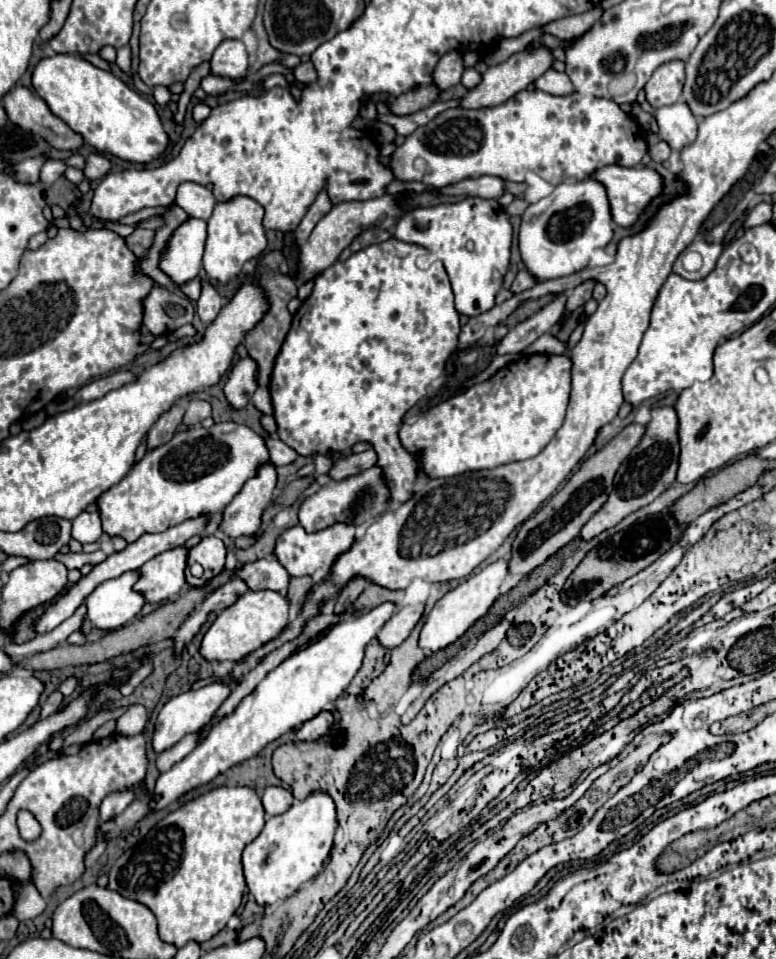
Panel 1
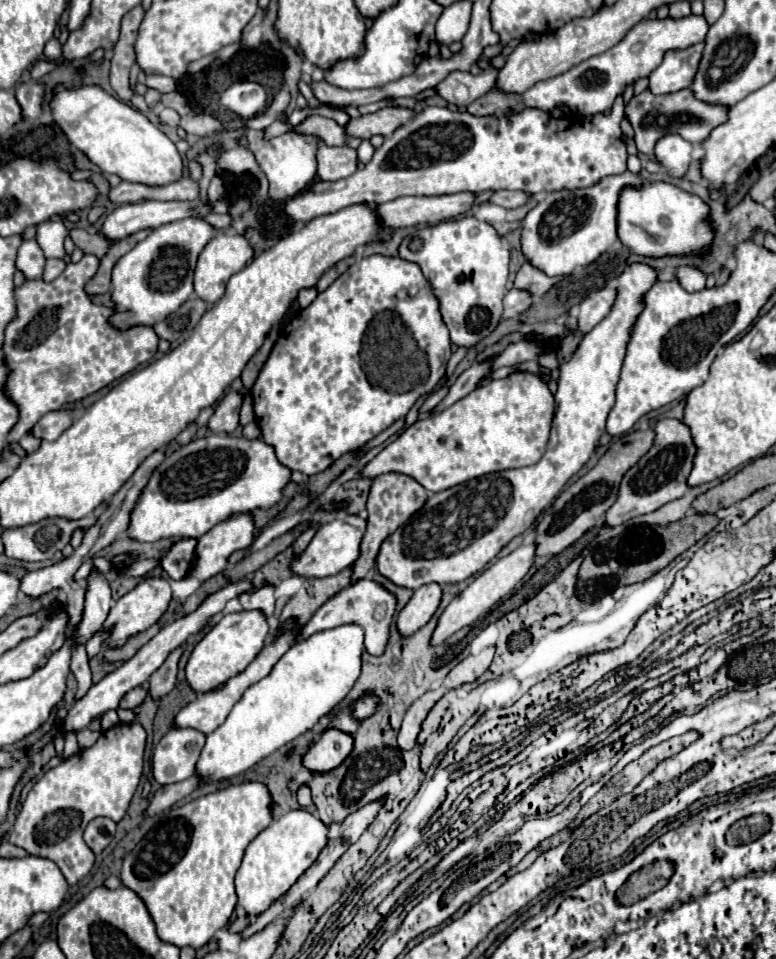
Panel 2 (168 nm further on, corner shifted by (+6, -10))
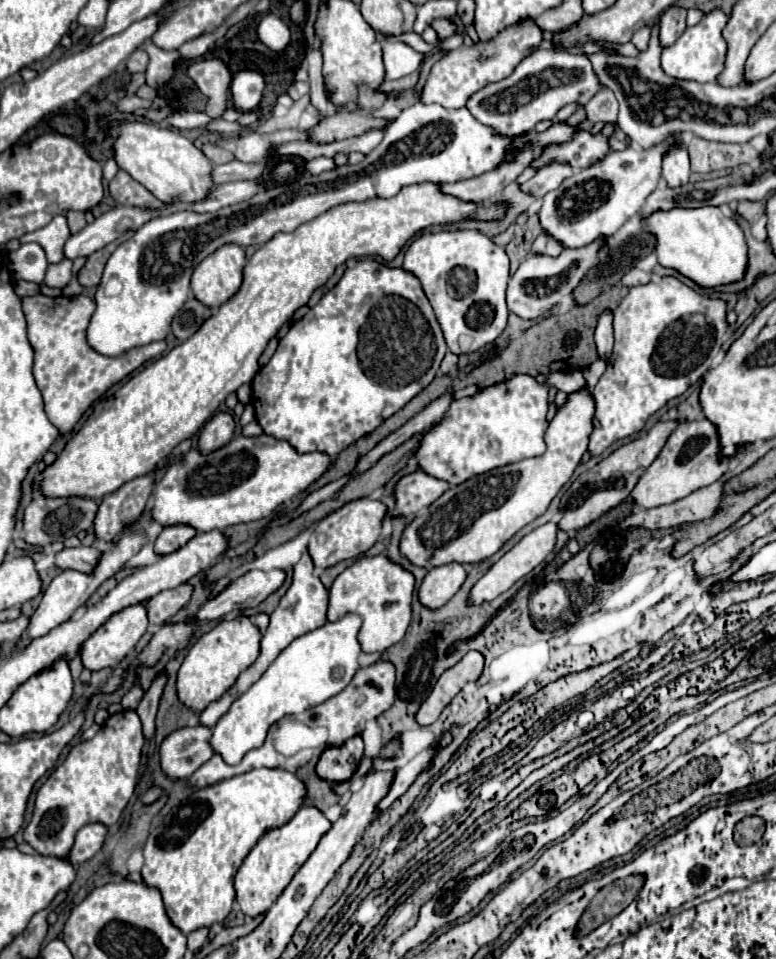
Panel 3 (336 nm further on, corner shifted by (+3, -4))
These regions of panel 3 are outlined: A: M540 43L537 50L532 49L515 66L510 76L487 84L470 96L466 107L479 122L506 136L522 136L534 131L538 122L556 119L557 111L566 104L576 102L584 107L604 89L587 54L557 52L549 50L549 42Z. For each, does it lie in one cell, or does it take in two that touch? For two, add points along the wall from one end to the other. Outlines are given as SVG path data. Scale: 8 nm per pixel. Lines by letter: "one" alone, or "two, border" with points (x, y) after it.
A: one

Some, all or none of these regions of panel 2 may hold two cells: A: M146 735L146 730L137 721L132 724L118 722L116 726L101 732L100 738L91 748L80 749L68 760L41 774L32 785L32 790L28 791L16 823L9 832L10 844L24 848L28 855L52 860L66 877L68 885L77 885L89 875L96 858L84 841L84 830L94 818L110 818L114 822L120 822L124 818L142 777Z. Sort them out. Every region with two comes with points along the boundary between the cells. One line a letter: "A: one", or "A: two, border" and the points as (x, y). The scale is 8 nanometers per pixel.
A: one

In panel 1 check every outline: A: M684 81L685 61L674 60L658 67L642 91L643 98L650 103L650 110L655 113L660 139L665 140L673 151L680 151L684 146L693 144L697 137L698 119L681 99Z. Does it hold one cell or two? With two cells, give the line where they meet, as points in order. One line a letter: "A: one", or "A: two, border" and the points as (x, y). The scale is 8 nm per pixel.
A: two, border (680, 100), (662, 105), (653, 111)

